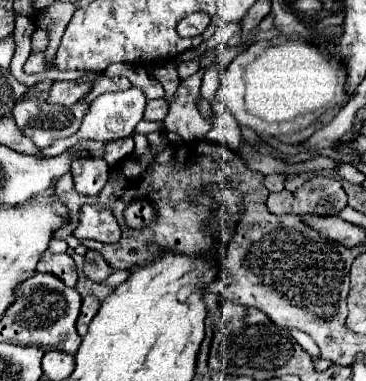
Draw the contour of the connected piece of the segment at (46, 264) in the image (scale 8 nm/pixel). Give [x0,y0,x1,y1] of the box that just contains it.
[37,251,79,286]

